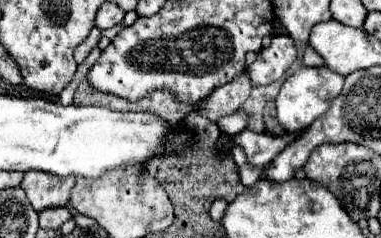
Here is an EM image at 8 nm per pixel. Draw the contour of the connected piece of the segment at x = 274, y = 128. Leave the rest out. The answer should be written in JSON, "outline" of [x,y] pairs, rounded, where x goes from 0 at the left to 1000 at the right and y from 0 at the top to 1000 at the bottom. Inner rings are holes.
{"outline":[[[706,433],[706,441],[696,450],[696,542],[701,542],[701,559],[711,559],[711,567],[743,567],[743,559],[748,559],[748,542],[738,534],[738,517],[732,517],[727,492],[722,492],[722,450],[717,450],[717,433]]]}

